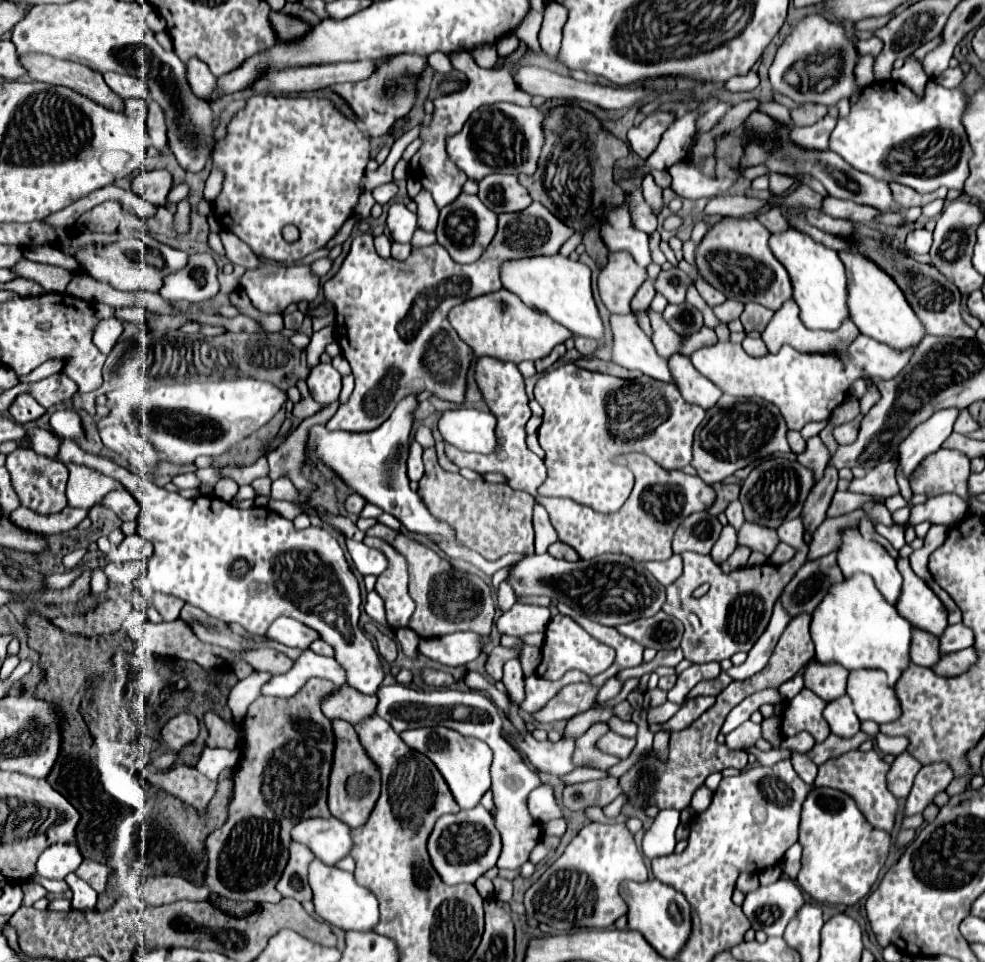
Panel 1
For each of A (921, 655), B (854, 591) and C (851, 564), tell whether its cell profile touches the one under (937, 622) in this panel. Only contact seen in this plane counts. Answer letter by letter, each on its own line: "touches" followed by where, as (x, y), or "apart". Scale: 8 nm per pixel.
A: touches (926, 631)
B: touches (903, 617)
C: touches (901, 581)

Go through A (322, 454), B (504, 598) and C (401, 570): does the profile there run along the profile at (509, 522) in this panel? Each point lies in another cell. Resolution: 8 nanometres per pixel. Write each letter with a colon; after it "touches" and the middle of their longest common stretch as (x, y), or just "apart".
A: touches (435, 517)
B: apart
C: apart

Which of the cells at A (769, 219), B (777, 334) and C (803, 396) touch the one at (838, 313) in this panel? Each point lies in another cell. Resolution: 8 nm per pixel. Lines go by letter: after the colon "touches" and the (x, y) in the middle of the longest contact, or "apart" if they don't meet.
A: touches (781, 231)
B: touches (813, 328)
C: apart

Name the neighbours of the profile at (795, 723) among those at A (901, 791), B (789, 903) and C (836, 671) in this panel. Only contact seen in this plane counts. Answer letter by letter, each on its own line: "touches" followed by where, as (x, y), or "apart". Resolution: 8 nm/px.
A: apart
B: apart
C: touches (816, 694)

